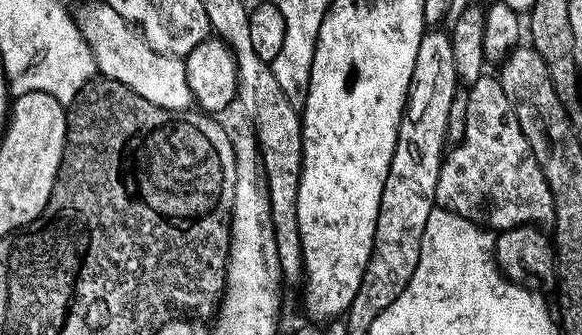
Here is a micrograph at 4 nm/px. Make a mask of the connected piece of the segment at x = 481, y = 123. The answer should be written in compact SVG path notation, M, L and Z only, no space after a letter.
M482 75L474 85L468 86L467 131L463 143L452 146L444 154L437 180L436 204L490 231L513 229L516 225L548 226L553 219L551 187L519 127L513 101L503 95L500 80L489 76Z

